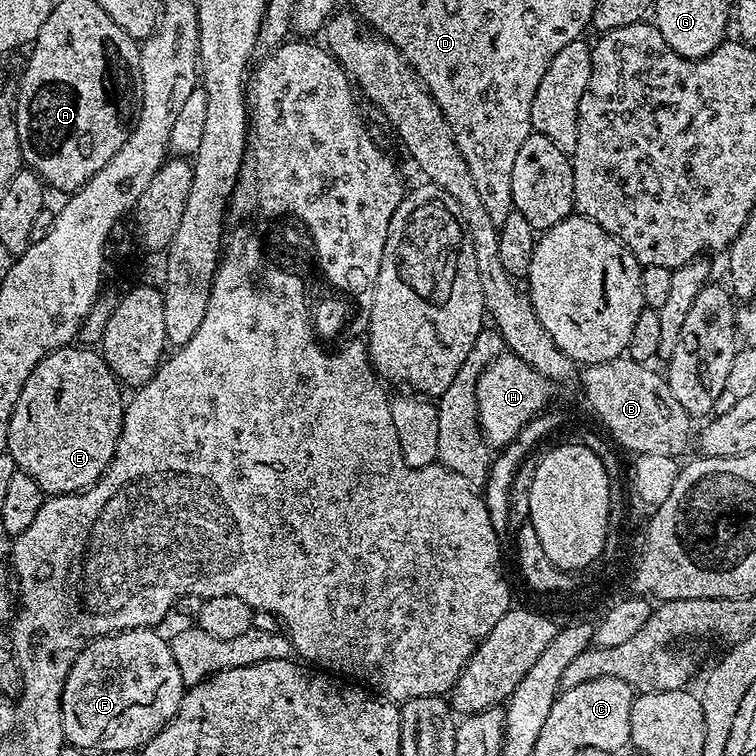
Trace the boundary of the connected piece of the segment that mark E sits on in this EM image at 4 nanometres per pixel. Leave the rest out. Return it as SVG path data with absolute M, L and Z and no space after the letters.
M69 346L51 352L49 356L42 358L42 362L38 362L38 366L30 374L30 378L26 378L26 386L22 386L22 394L8 420L7 455L12 456L17 469L26 473L30 478L34 478L34 482L41 492L48 496L62 496L65 492L82 492L85 488L91 488L100 479L100 475L108 469L108 463L112 461L112 455L116 449L116 439L120 437L120 421L124 418L124 408L122 407L122 400L120 404L119 387L121 388L121 385L108 369L108 364L99 351L93 350L91 347Z

